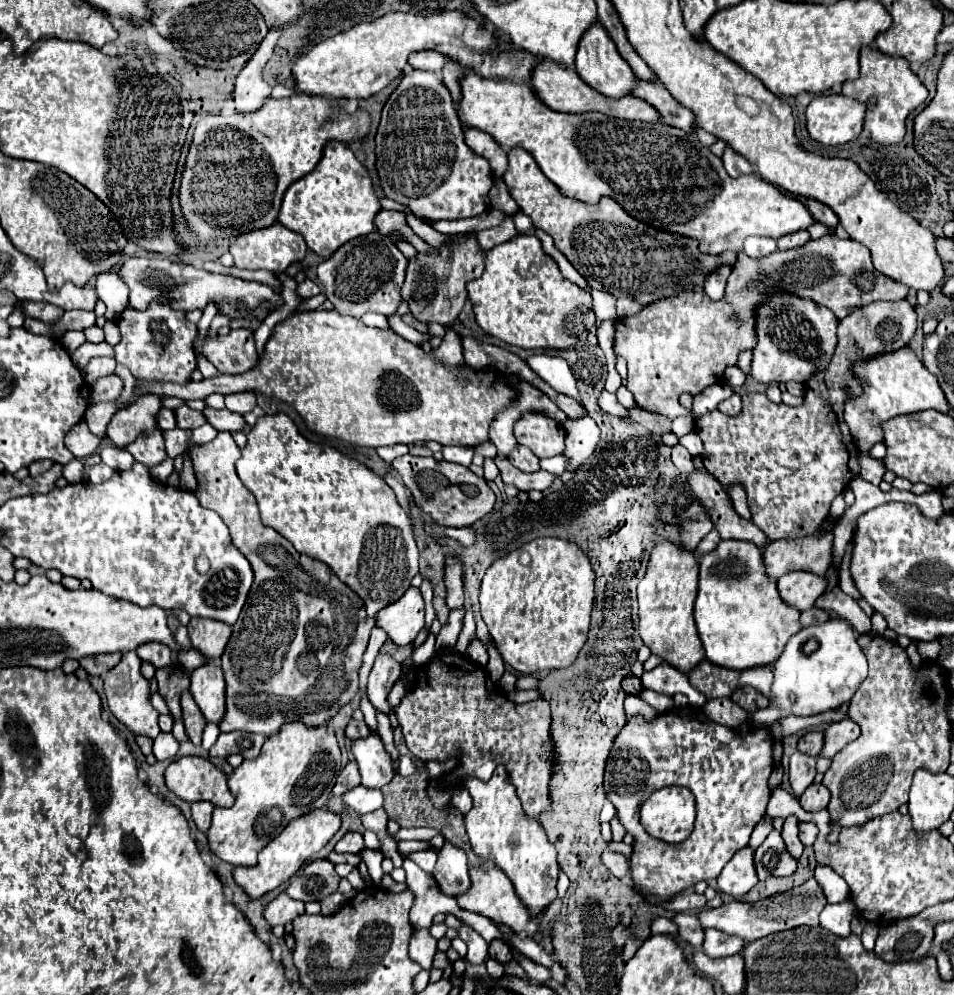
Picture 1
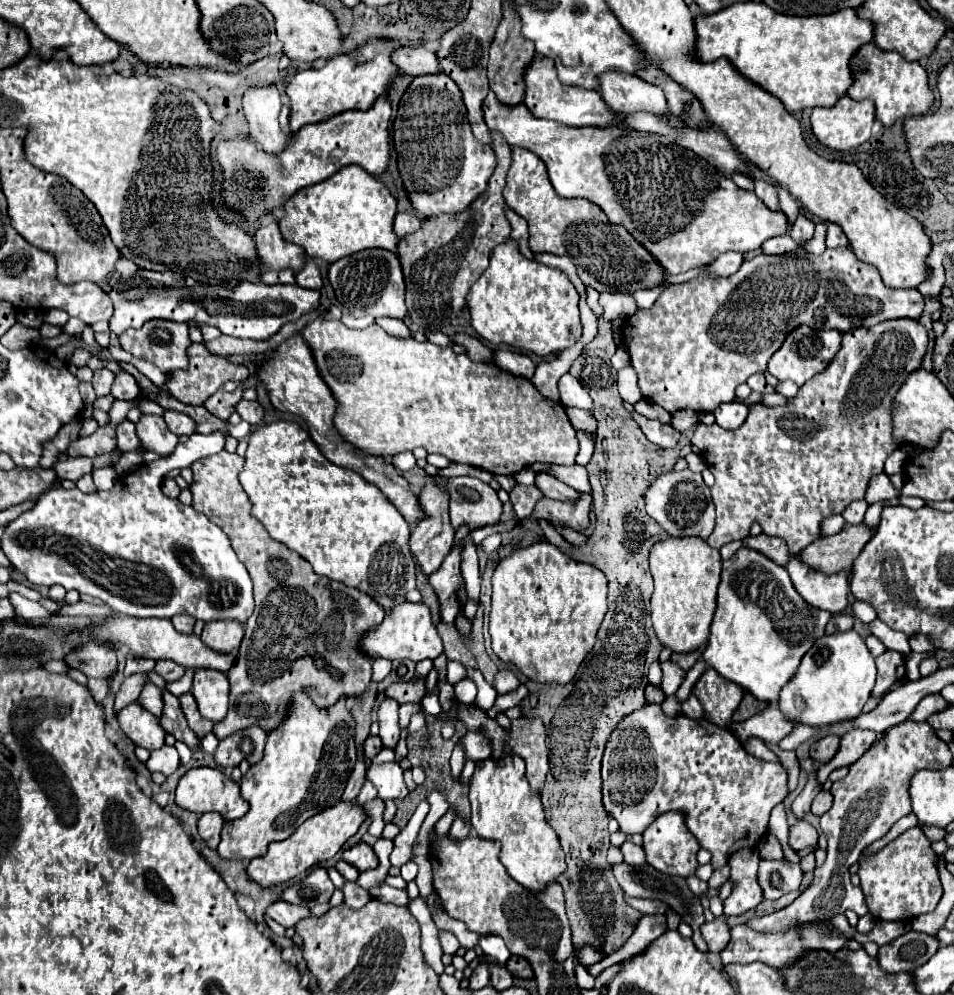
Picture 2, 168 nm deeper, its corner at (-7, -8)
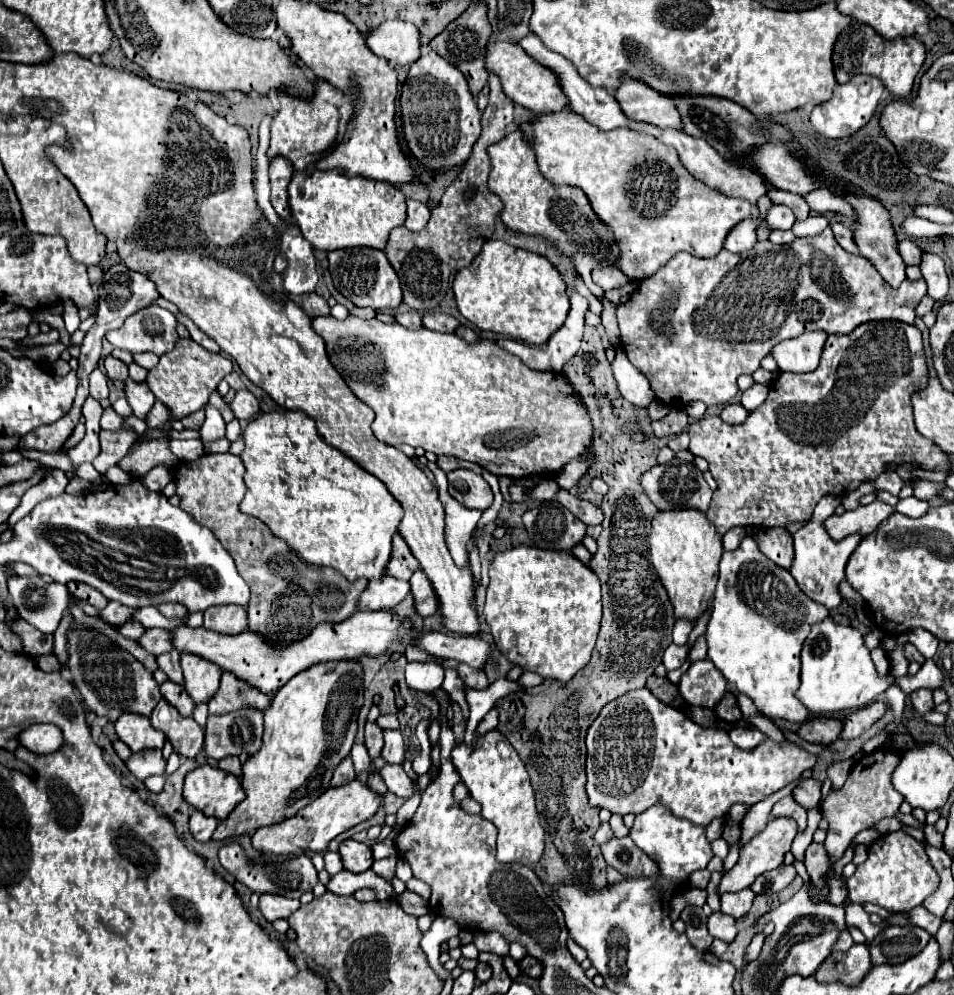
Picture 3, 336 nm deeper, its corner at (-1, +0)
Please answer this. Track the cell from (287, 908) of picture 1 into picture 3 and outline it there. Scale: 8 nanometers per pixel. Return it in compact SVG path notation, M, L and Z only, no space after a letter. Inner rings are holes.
M259 895L259 911L265 915L267 921L287 919L291 913L299 909L299 899L287 899L281 895Z

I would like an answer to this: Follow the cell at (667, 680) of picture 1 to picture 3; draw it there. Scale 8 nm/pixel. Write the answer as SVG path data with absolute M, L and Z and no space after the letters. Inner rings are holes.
M669 645L669 647L665 649L665 655L663 655L663 665L665 665L665 669L667 669L667 671L679 669L679 667L683 665L685 657L687 657L687 651L689 651L687 645L683 645L683 647L679 647L679 645Z

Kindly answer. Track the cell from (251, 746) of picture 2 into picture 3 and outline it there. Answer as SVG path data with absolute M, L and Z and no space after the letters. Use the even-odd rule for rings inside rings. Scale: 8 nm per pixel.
M239 709L227 715L209 715L205 727L205 753L211 759L225 759L229 755L253 755L259 751L263 735L263 711Z

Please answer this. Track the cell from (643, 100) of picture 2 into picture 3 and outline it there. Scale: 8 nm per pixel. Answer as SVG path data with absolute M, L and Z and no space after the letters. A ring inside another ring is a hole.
M623 73L621 77L621 85L615 91L615 99L619 101L623 113L633 121L653 123L661 129L681 127L679 111L675 109L673 101L663 93L655 93L655 89L647 87L641 79L627 77L627 73Z

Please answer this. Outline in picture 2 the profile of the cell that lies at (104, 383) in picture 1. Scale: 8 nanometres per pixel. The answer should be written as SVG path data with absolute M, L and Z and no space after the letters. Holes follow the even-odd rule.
M127 371L115 373L115 381L113 381L113 389L111 389L111 395L115 399L131 401L133 397L137 397L137 393L139 393L139 387L137 387L137 381L133 375L129 375Z

